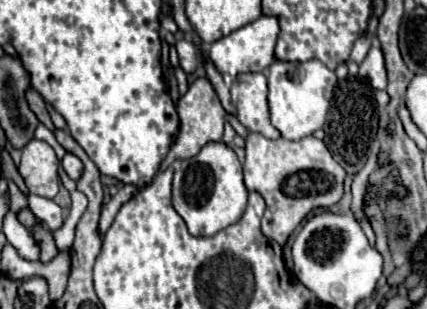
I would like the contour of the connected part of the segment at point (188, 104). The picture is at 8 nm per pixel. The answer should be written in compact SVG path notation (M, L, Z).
M198 78L194 84L190 84L188 92L178 98L176 112L180 118L180 130L176 134L176 142L172 144L168 156L160 164L160 170L166 170L174 160L184 160L184 158L196 156L208 142L220 142L222 134L224 134L226 110L222 108L212 84L208 82L208 78Z

